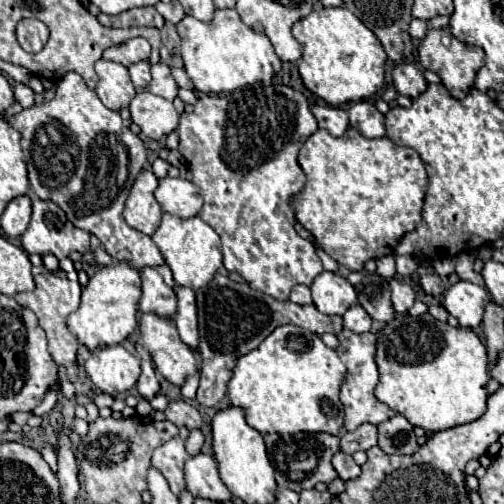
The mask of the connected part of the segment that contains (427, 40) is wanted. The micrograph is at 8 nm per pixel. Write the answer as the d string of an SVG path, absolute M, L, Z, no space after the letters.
M427 29L423 41L417 47L417 53L419 53L419 63L423 65L423 69L437 73L441 77L441 83L447 87L447 91L455 99L463 99L467 95L467 91L473 87L475 73L483 65L483 57L485 57L485 53L479 47L475 47L475 45L469 47L469 45L457 41L447 29Z

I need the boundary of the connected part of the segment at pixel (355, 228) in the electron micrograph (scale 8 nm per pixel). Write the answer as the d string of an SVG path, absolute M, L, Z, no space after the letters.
M317 129L299 151L299 165L307 177L303 191L291 197L295 219L315 237L327 255L349 271L363 271L365 261L379 259L395 251L399 239L413 231L421 221L425 191L429 185L425 165L415 149L399 147L389 137L367 139L355 129L333 137L327 129Z

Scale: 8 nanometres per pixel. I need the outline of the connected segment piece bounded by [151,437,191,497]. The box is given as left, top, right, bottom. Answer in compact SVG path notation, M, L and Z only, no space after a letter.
M173 437L173 441L163 443L161 447L157 447L153 451L151 457L151 465L163 473L163 477L167 479L171 491L179 497L185 491L185 479L183 479L183 465L191 455L185 451L183 439L181 437Z

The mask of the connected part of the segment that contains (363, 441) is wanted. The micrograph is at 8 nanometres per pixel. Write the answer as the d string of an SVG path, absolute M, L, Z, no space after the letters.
M361 425L351 433L341 435L341 451L353 455L355 451L367 451L377 445L377 427L375 425Z

